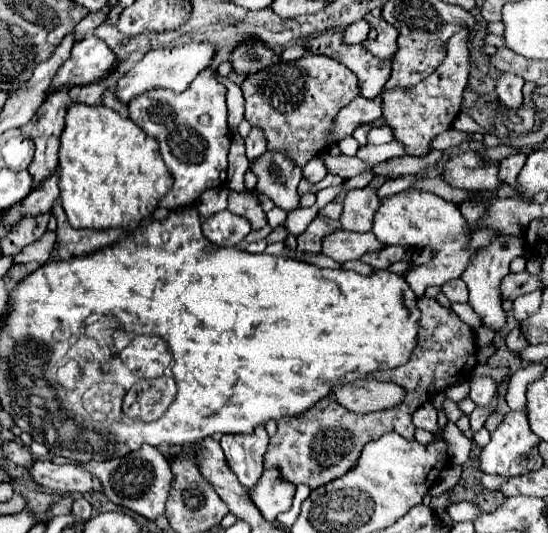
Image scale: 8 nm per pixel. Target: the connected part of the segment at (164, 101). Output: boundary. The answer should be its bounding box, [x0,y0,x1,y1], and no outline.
[129,69,231,209]

